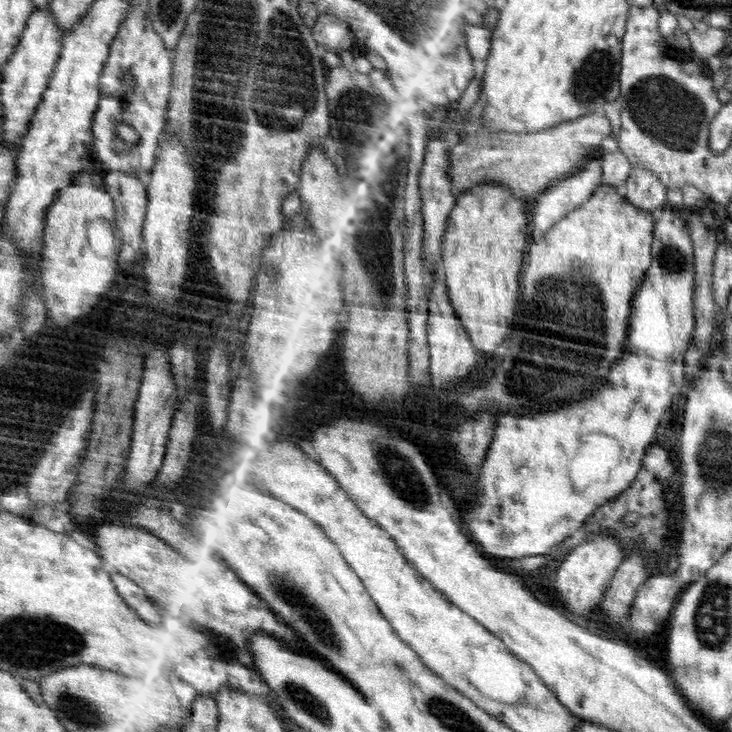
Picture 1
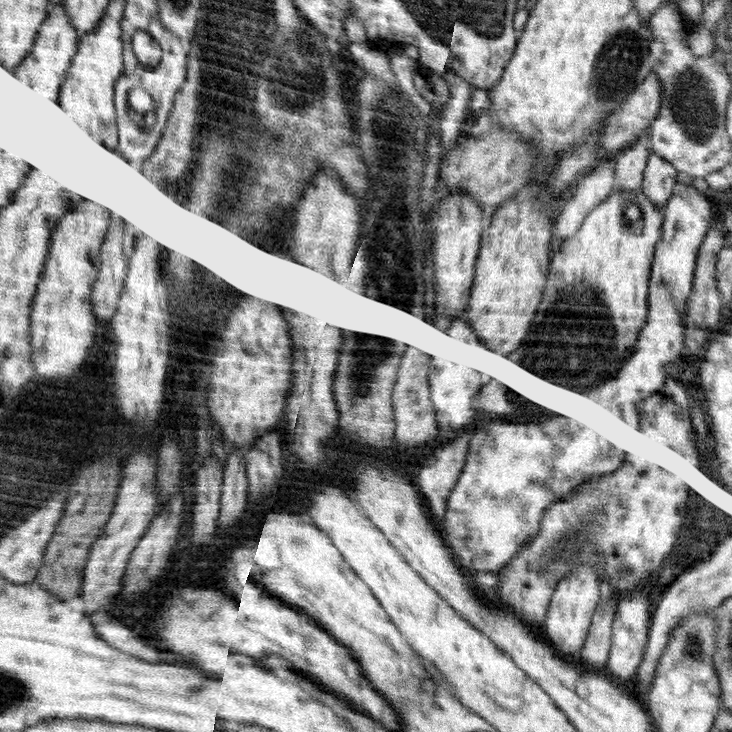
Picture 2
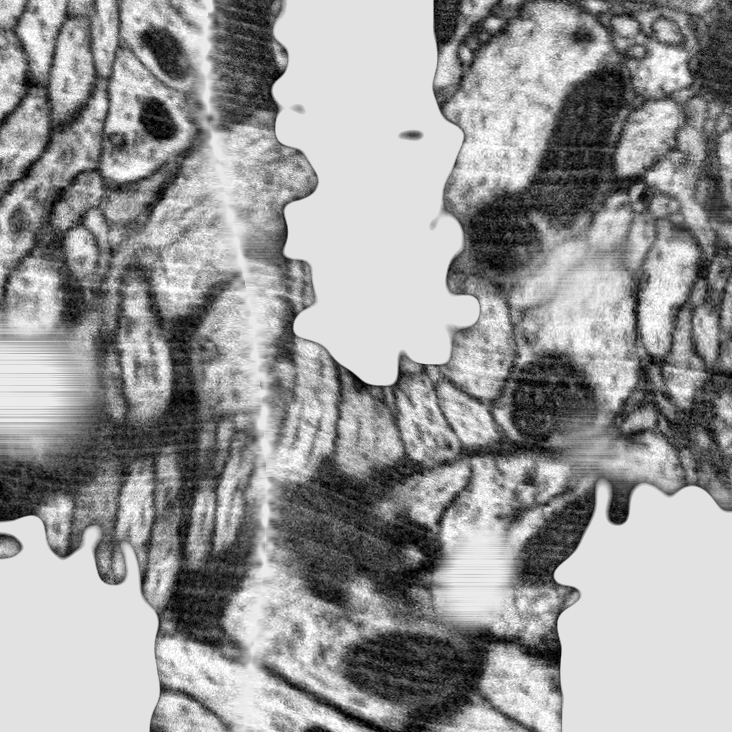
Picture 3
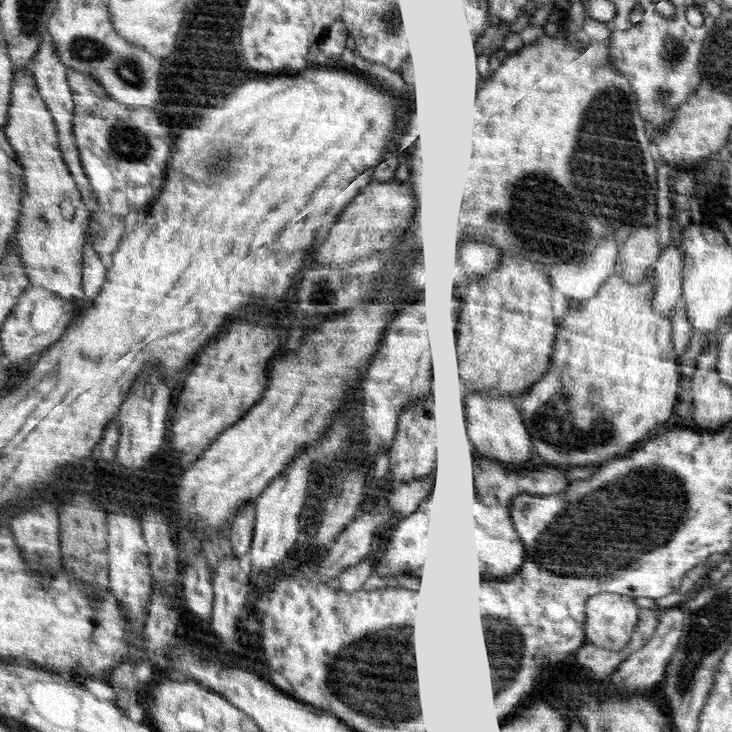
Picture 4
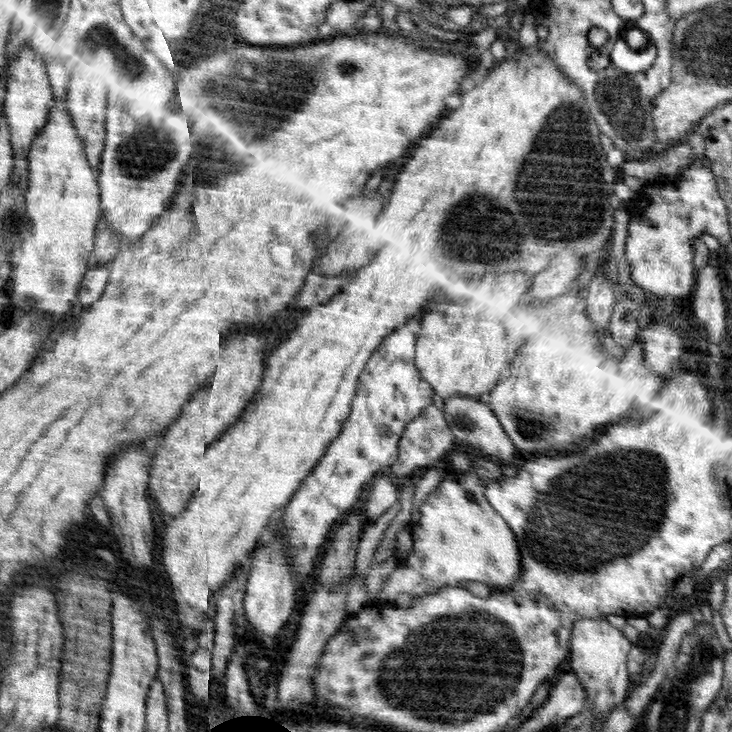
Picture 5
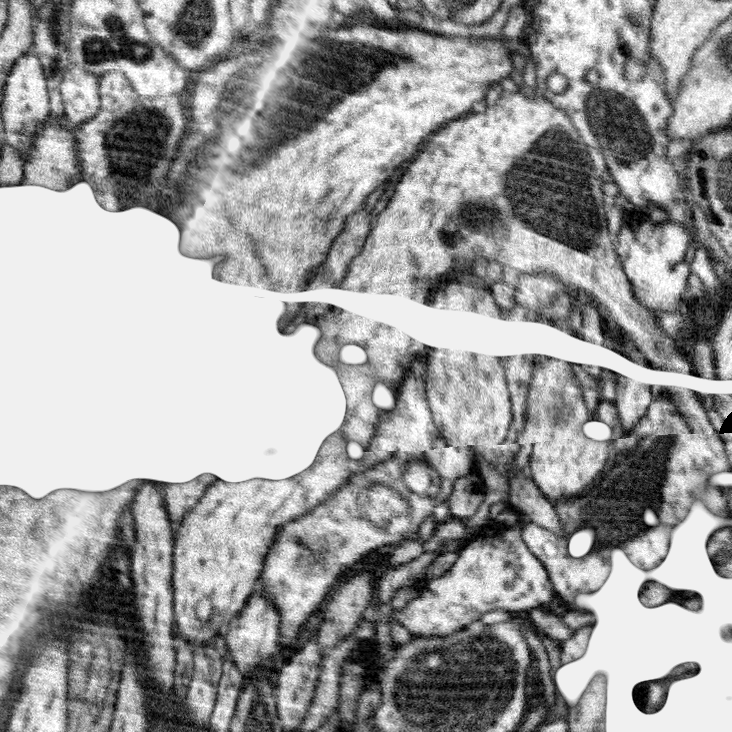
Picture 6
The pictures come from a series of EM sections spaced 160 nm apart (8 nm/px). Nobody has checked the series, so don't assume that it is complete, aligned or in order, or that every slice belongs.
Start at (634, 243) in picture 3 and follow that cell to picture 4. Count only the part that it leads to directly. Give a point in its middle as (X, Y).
(669, 272)

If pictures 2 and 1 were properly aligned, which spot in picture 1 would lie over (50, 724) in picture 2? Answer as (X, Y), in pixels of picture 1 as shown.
(85, 678)

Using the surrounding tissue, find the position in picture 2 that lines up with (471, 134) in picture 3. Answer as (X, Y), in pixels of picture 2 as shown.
(519, 99)

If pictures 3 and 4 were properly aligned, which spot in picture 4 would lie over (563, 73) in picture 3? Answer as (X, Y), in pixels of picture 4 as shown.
(588, 68)

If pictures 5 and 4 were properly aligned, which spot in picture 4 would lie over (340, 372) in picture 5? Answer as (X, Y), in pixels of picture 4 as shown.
(339, 381)

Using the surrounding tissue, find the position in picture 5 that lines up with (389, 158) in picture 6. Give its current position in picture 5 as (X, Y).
(377, 164)

